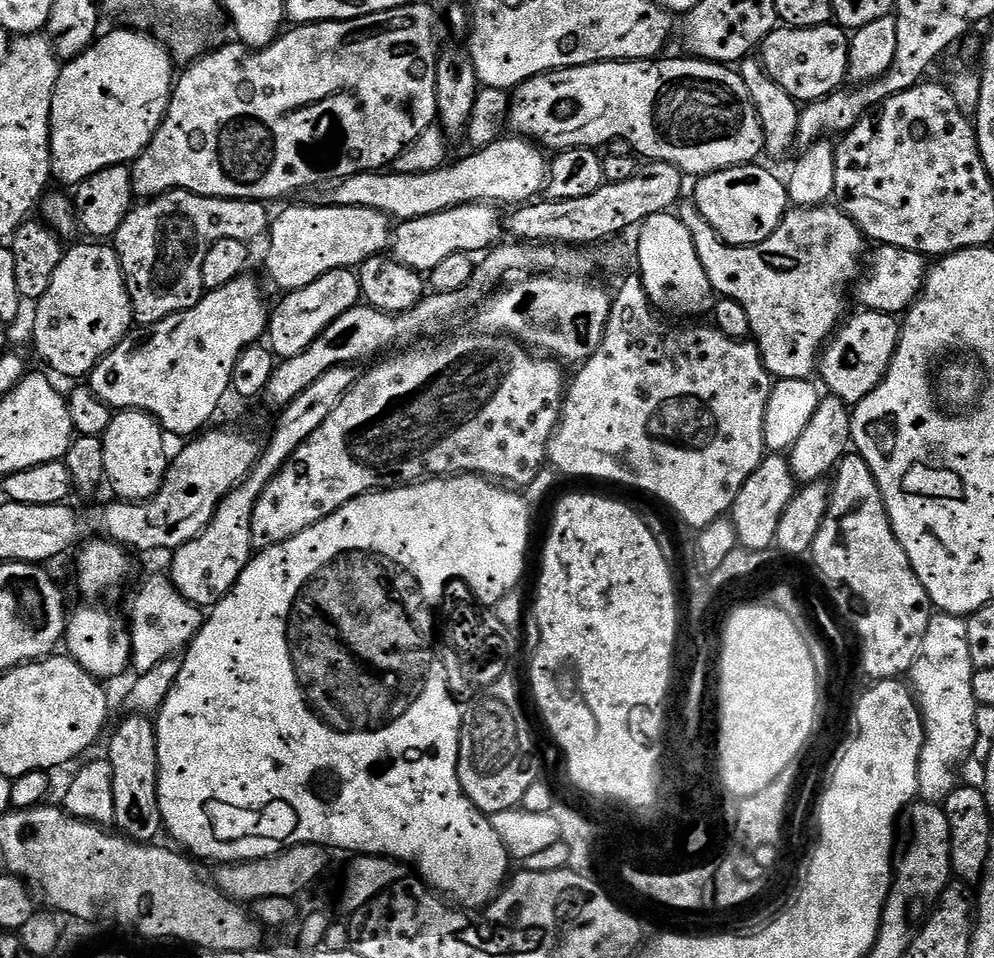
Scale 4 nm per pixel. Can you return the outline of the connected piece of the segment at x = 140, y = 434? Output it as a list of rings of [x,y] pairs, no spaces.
[[[120,410],[115,413],[110,426],[104,431],[104,474],[107,483],[124,502],[148,500],[159,490],[168,473],[170,452],[164,449],[166,433],[148,412]]]

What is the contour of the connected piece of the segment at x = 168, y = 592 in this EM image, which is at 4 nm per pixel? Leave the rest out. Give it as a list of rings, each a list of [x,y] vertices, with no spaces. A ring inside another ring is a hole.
[[[164,575],[148,576],[137,586],[136,593],[128,600],[128,616],[132,634],[131,667],[137,668],[136,672],[141,674],[154,670],[163,660],[183,653],[202,630],[206,612],[186,599]]]

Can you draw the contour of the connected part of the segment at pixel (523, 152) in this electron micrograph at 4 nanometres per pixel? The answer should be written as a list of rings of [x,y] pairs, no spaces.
[[[501,138],[490,146],[469,151],[465,160],[460,160],[457,164],[449,163],[433,172],[402,174],[395,170],[381,170],[354,174],[339,181],[329,191],[333,192],[326,197],[327,203],[378,210],[396,222],[422,218],[426,214],[438,214],[442,210],[463,204],[523,206],[535,201],[545,191],[550,160],[533,141],[512,139],[516,140]]]

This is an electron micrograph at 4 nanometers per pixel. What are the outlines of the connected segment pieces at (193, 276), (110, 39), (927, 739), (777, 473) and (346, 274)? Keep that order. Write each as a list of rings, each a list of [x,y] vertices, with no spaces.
[[[163,192],[151,202],[140,202],[128,213],[114,237],[114,247],[124,271],[124,281],[132,299],[132,315],[137,325],[151,326],[170,318],[176,312],[190,310],[204,297],[202,261],[210,254],[214,242],[234,238],[253,242],[270,228],[270,212],[259,200],[219,200],[213,196],[199,196],[193,192]]]
[[[105,31],[81,56],[61,67],[50,106],[52,180],[55,183],[75,186],[98,174],[98,170],[119,164],[131,165],[147,150],[158,126],[164,121],[174,87],[172,53],[147,31],[124,31],[128,32]]]
[[[933,615],[920,647],[918,658],[910,669],[910,687],[920,705],[924,720],[924,745],[918,766],[918,793],[921,801],[943,805],[944,799],[958,787],[962,769],[972,760],[978,738],[976,718],[978,705],[972,685],[970,642],[966,642],[967,619],[963,616]]]
[[[780,454],[765,455],[758,470],[754,470],[742,490],[738,490],[738,498],[732,504],[730,519],[740,539],[739,547],[767,553],[767,548],[771,549],[776,543],[778,522],[782,522],[782,514],[796,497],[797,491],[798,481],[792,473],[791,463]]]
[[[351,268],[330,270],[330,274],[322,274],[310,286],[302,286],[279,298],[280,305],[271,309],[268,318],[266,344],[273,356],[289,360],[302,354],[335,320],[361,303],[360,277]]]

